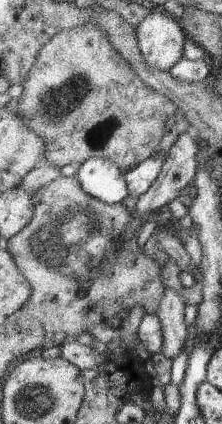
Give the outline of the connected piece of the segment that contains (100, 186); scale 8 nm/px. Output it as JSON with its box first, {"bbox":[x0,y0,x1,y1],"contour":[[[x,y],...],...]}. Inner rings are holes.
{"bbox":[76,159,129,204],"contour":[[[88,159],[76,177],[91,197],[106,204],[122,204],[129,195],[125,174],[111,160]]]}

